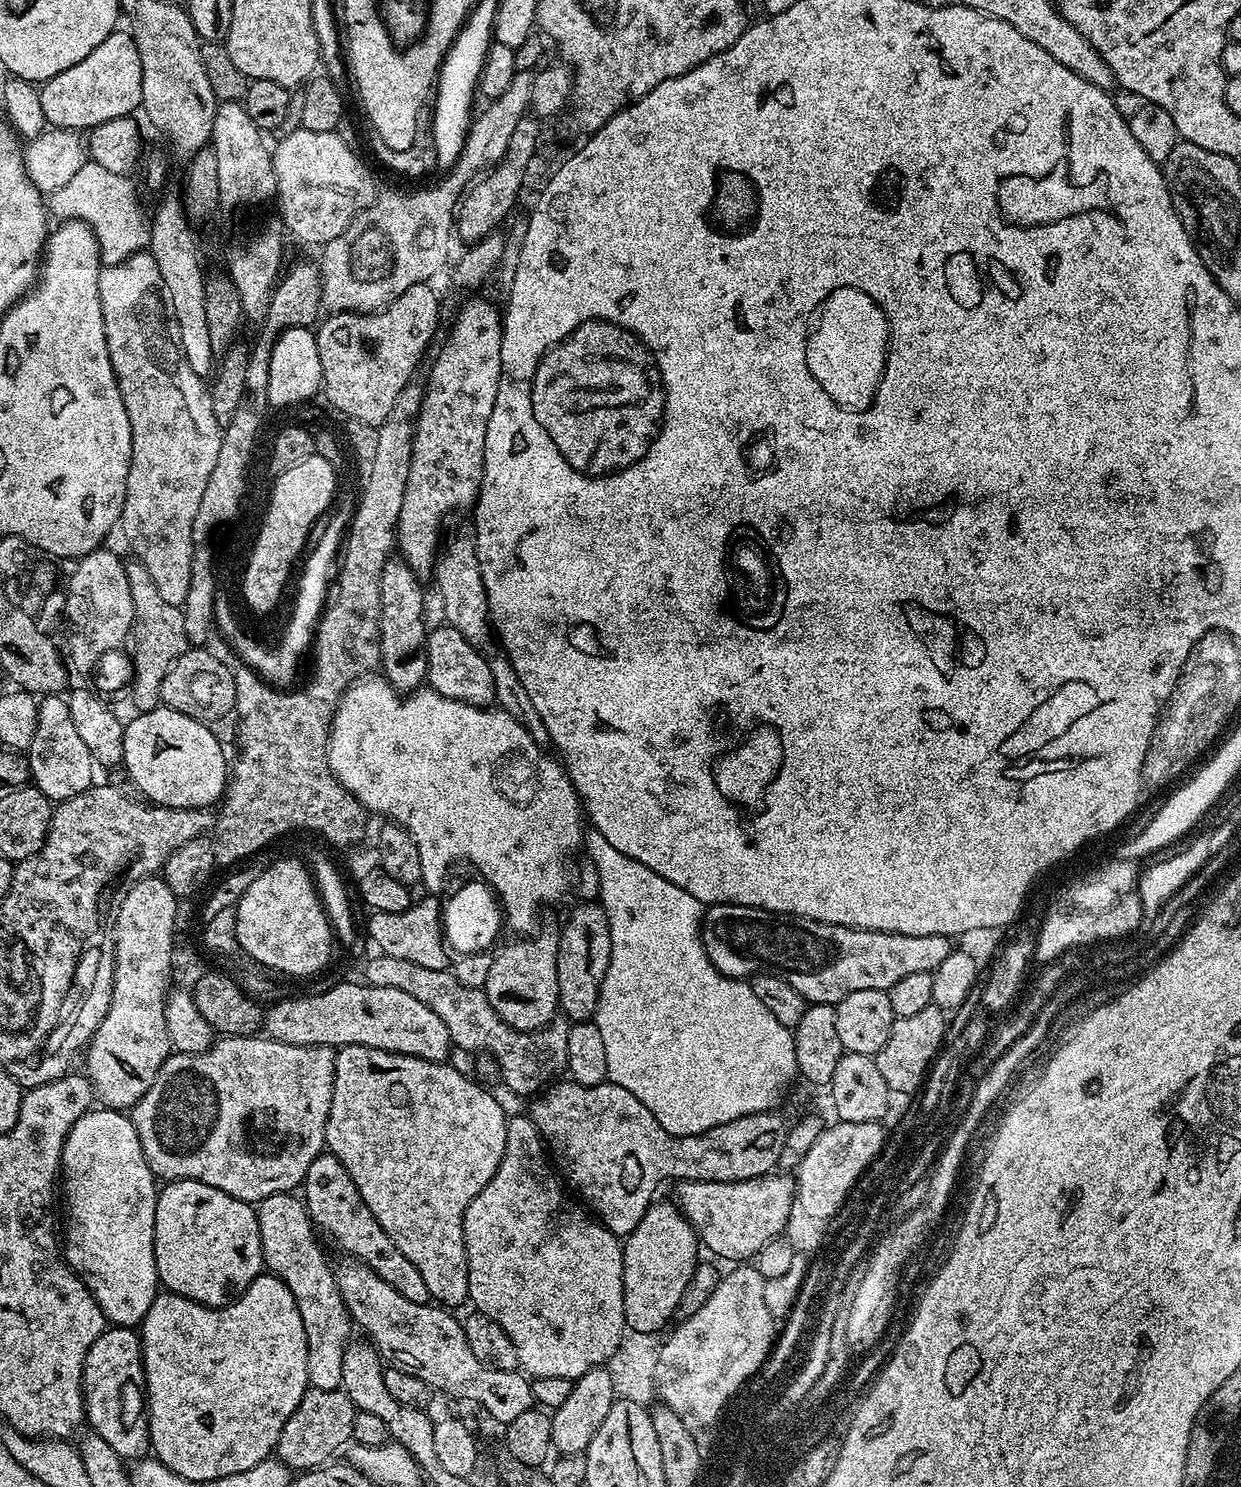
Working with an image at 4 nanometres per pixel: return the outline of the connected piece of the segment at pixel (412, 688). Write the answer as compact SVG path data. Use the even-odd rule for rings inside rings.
M395 558L385 559L384 569L380 571L380 668L382 669L382 675L397 692L401 694L411 694L421 687L427 681L428 678L428 653L426 651L426 627L424 628L424 620L420 615L424 612L424 592L420 589L417 573L413 572L403 559Z

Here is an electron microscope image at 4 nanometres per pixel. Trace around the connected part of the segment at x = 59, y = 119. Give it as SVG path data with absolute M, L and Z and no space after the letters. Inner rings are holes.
M131 31L112 32L105 40L98 42L98 46L94 46L94 50L90 50L82 62L74 62L70 70L62 70L62 74L54 74L54 78L43 81L38 91L45 121L56 130L91 130L102 122L133 115L141 107L142 58L138 58L138 46Z

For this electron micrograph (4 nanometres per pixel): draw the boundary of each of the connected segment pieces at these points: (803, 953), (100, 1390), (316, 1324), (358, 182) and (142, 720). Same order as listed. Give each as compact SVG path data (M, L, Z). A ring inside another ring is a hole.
M831 924L829 928L796 928L792 932L792 960L796 960L794 990L805 1001L814 1004L837 1005L846 994L854 990L871 988L889 989L906 974L935 972L937 966L954 950L947 936L926 934L911 936L901 932L880 932L872 936L869 928L856 928L844 932L844 924Z
M108 1326L90 1346L84 1363L84 1410L91 1431L98 1433L122 1458L140 1458L149 1451L144 1387L144 1358L140 1355L140 1337L131 1327Z
M279 1192L259 1201L255 1209L264 1268L282 1282L286 1282L290 1294L294 1294L298 1302L302 1324L306 1326L308 1383L318 1390L340 1388L342 1360L348 1349L349 1339L353 1335L354 1321L336 1285L333 1265L328 1265L328 1260L316 1241L318 1232L312 1223L308 1205L299 1195Z
M299 126L292 132L284 132L281 135L281 140L277 142L276 148L271 149L272 153L272 165L274 166L274 178L276 179L276 195L275 199L280 200L280 212L284 215L284 224L301 240L304 244L317 244L317 246L323 246L328 244L338 234L342 234L345 228L360 215L361 212L365 211L375 201L378 195L378 187L374 181L368 177L368 172L364 169L364 164L359 160L358 157L352 153L352 148L347 144L346 141L340 137L340 134L336 132L319 132L318 130L306 130L304 127Z
M159 707L149 712L141 712L139 714L133 715L133 720L130 719L124 725L124 763L123 767L128 768L128 776L145 792L143 795L147 797L151 803L157 806L163 806L165 808L198 808L201 810L207 809L209 806L207 804L212 804L221 799L225 795L228 782L230 779L230 760L224 757L224 748L220 745L220 740L211 732L209 725L203 720L196 720L193 716L187 716L182 714L178 710L173 708Z

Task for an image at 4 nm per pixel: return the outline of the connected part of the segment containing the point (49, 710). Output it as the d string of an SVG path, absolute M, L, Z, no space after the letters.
M48 694L40 700L38 726L32 736L30 751L27 753L28 770L31 783L53 802L69 800L86 789L93 787L92 768L94 761L90 746L82 742L74 718L70 718L70 706L67 699L60 694Z

